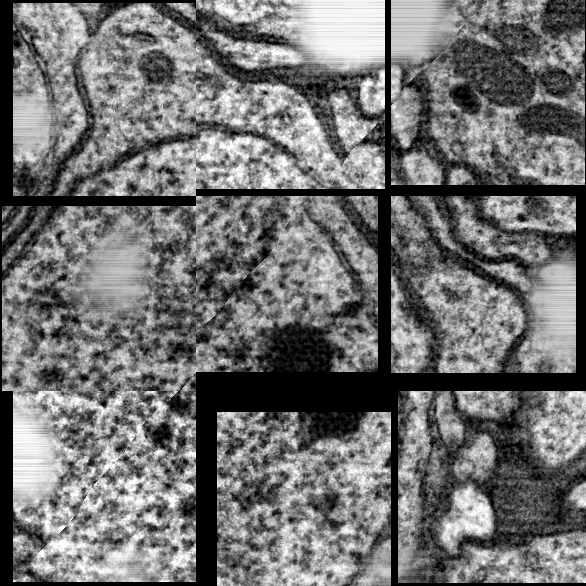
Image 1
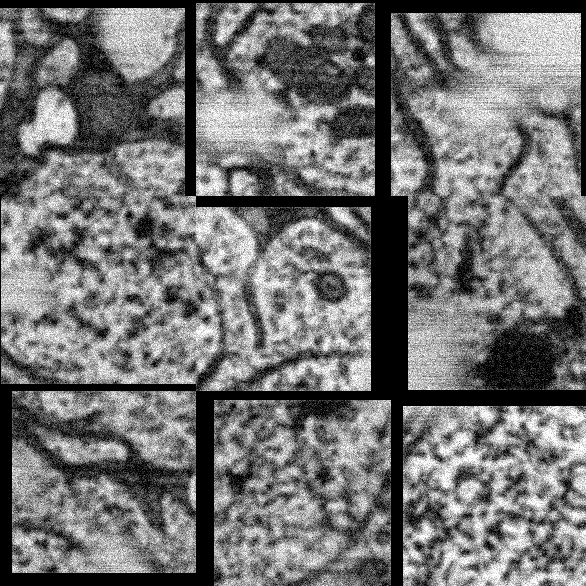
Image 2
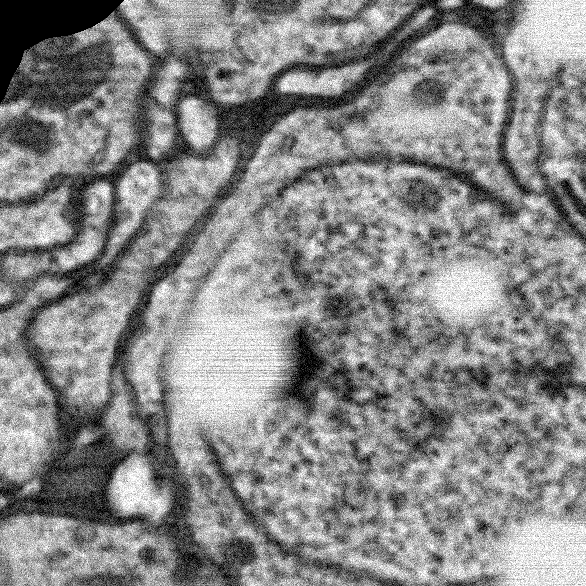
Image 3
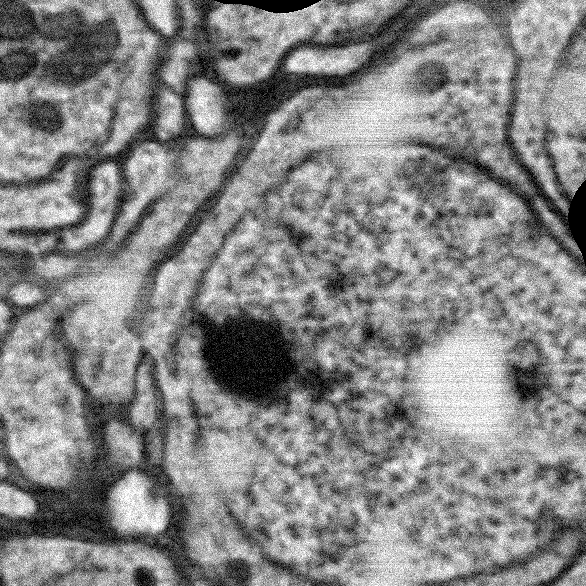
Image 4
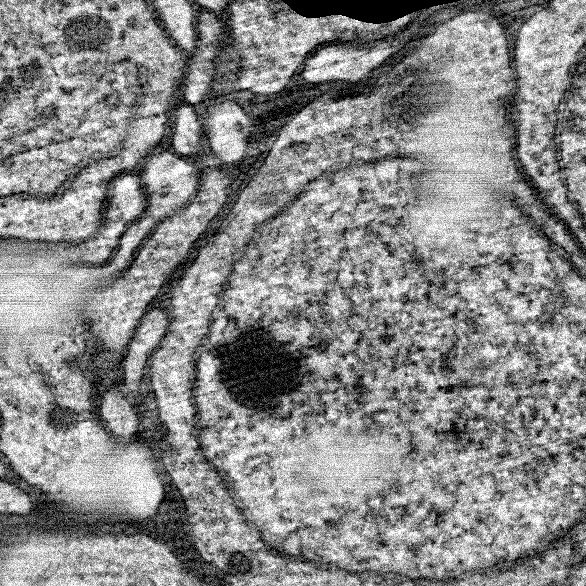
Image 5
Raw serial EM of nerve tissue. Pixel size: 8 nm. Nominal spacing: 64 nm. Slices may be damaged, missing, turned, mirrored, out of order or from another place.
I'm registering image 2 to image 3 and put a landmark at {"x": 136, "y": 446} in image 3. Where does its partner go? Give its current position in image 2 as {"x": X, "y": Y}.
{"x": 47, "y": 74}

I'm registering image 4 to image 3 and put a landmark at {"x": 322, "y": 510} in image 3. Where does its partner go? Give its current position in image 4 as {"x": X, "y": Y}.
{"x": 316, "y": 531}

